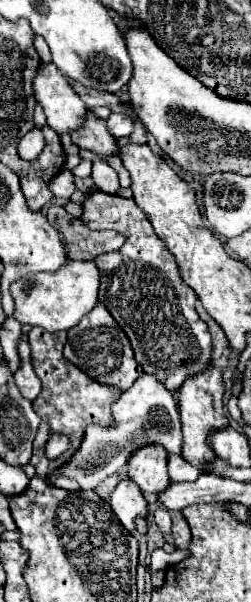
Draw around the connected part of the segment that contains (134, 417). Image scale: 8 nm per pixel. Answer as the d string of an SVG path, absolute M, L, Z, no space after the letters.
M143 373L113 405L113 419L115 425L111 429L101 429L99 425L89 425L85 431L85 441L75 453L75 457L59 471L65 477L79 481L83 489L95 487L105 477L123 471L125 461L135 453L135 449L151 443L163 445L169 453L181 455L181 419L177 407L177 395L171 393L157 377Z

